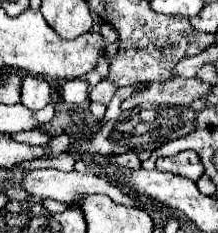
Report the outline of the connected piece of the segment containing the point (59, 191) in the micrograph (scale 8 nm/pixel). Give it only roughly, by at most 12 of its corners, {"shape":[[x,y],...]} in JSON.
{"shape":[[57,169],[25,173],[35,199],[67,205],[87,195],[107,195],[141,207],[135,197],[93,173]]}

